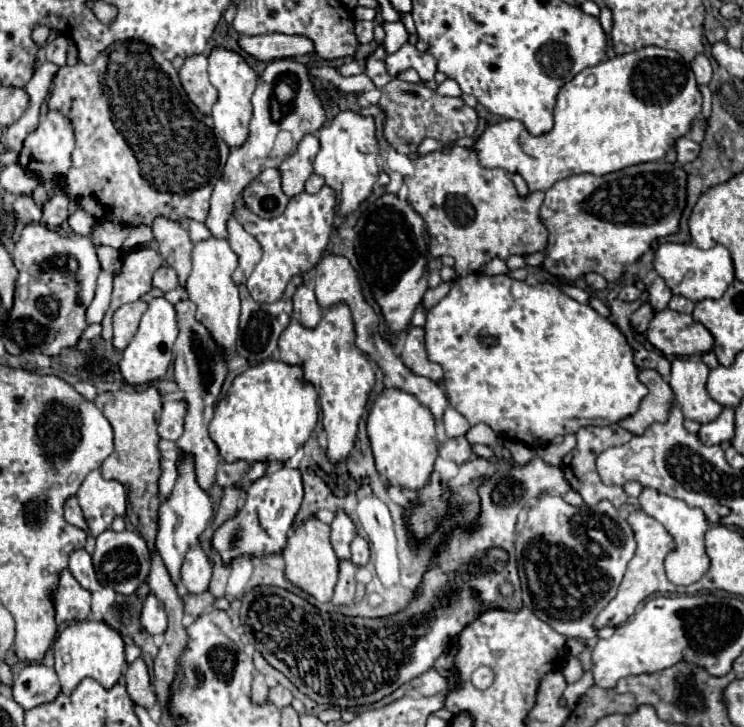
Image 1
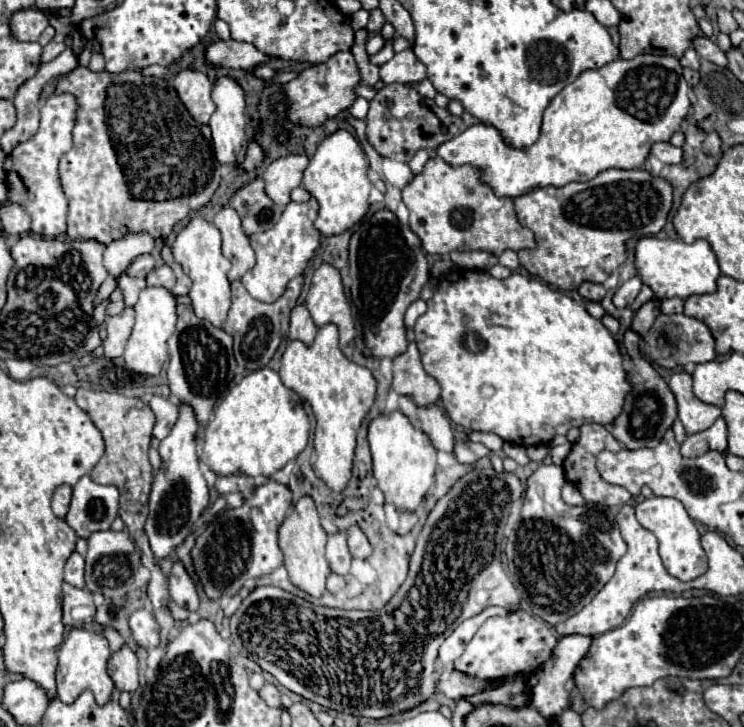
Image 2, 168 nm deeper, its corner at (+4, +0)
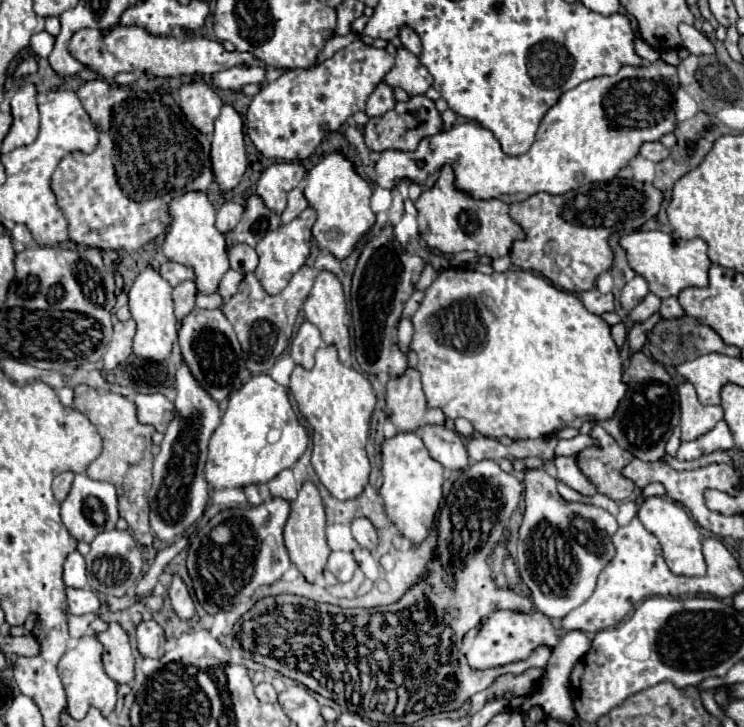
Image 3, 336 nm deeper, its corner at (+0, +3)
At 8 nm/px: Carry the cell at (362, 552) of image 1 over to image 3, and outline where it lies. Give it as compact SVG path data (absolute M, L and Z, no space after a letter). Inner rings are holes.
M356 518L352 522L352 536L366 550L374 550L378 546L376 528L372 526L372 522L368 518Z

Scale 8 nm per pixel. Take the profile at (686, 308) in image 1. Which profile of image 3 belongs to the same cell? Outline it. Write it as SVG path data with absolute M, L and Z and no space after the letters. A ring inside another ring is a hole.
M664 298L662 300L662 308L660 308L660 316L662 318L666 318L666 320L670 320L670 318L680 318L684 314L684 310L682 310L682 306L678 304L678 298Z

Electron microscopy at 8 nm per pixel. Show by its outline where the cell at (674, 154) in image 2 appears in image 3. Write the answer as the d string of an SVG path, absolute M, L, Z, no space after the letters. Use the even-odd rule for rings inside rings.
M646 142L646 144L640 146L638 156L646 158L646 160L652 160L652 162L660 162L660 160L670 156L670 150L664 148L660 142Z

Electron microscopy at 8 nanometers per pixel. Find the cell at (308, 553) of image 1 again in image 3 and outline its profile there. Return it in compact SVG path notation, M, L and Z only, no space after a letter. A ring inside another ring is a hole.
M306 482L300 488L298 498L290 502L290 518L284 528L284 542L286 542L292 564L296 564L296 568L302 572L302 576L308 582L320 580L324 566L328 562L330 548L328 548L326 536L324 536L324 506L322 506L318 488L312 482Z

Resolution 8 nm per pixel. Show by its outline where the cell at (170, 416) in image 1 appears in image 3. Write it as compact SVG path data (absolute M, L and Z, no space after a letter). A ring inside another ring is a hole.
M138 394L134 398L138 410L138 422L152 424L158 432L166 432L168 422L172 420L172 402L162 394Z

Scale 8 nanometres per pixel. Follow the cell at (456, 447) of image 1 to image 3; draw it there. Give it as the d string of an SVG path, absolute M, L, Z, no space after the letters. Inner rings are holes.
M474 436L470 442L468 442L468 454L470 454L470 460L472 462L478 462L478 460L500 460L500 458L506 458L508 456L508 448L502 446L498 440L494 438L486 438L486 436Z

